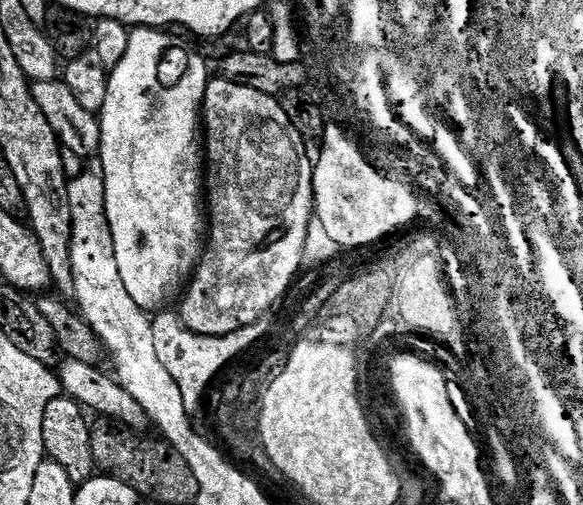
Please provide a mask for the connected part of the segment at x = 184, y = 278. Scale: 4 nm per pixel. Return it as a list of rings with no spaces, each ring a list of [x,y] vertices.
[[[134,28],[130,30],[130,38],[126,42],[126,50],[120,55],[118,62],[109,71],[108,96],[104,100],[104,108],[100,115],[102,124],[102,149],[100,151],[100,169],[104,176],[104,192],[106,193],[106,215],[112,232],[112,244],[116,252],[116,264],[120,268],[120,276],[124,280],[124,289],[128,296],[136,300],[139,308],[147,312],[158,312],[170,301],[177,299],[189,283],[198,259],[204,249],[204,158],[200,153],[200,115],[202,101],[206,95],[206,62],[198,54],[178,46],[173,33],[162,28]]]

